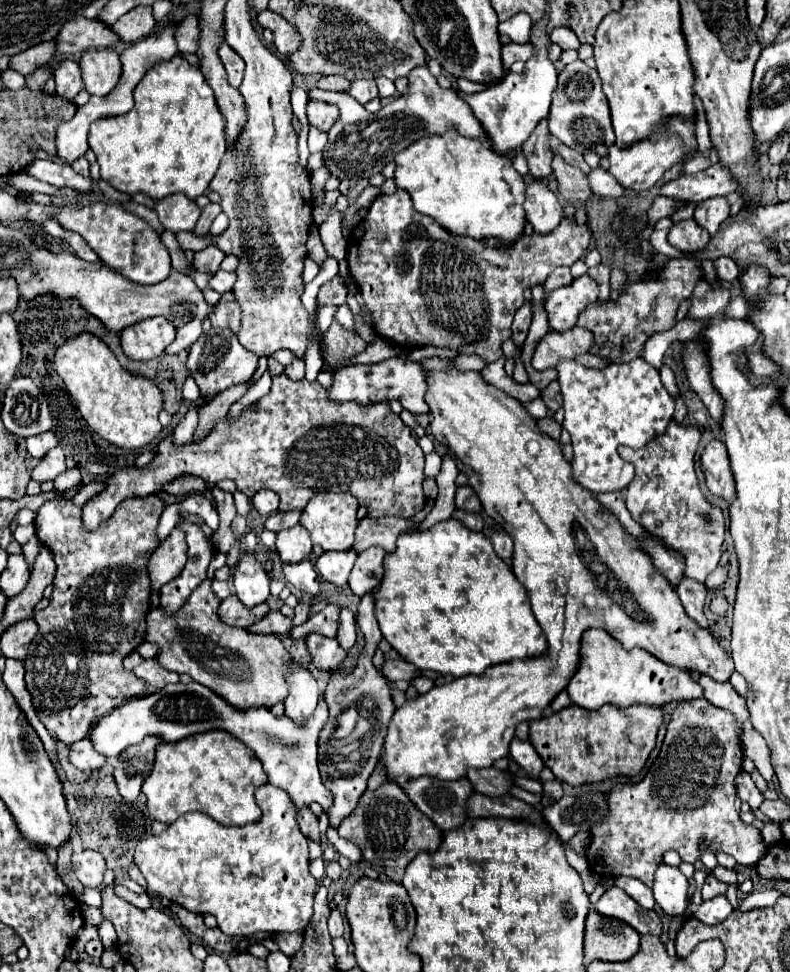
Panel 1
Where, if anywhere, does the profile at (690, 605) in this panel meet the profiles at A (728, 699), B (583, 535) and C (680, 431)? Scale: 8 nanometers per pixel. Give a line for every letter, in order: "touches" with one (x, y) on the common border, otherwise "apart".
A: apart
B: touches (685, 610)
C: touches (694, 579)

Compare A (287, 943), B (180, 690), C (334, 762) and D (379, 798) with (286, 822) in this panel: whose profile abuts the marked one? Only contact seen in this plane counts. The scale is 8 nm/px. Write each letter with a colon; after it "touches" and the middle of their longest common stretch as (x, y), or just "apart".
A: touches (287, 932)
B: touches (285, 793)
C: apart
D: apart

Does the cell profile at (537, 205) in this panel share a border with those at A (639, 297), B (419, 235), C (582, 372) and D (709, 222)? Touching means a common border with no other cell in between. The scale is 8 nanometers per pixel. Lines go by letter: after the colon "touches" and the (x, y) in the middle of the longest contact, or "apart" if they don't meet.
A: apart
B: touches (550, 231)
C: apart
D: apart

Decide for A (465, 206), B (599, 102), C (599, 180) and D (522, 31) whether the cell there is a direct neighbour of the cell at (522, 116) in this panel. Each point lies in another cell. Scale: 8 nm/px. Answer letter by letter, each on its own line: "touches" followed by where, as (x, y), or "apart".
A: touches (496, 151)
B: touches (552, 95)
C: apart
D: touches (530, 32)

